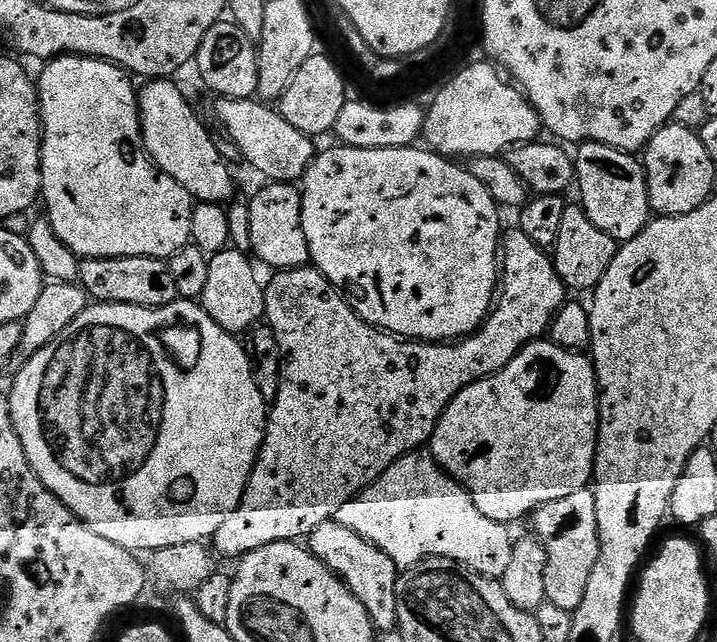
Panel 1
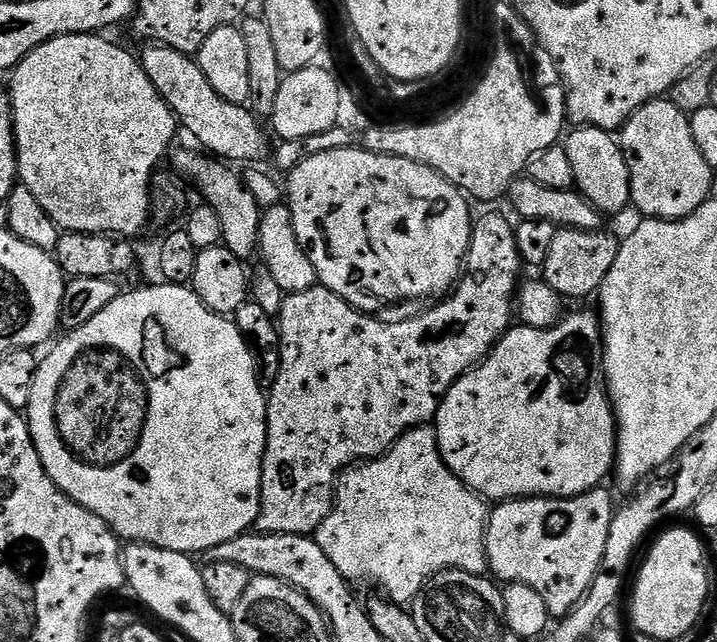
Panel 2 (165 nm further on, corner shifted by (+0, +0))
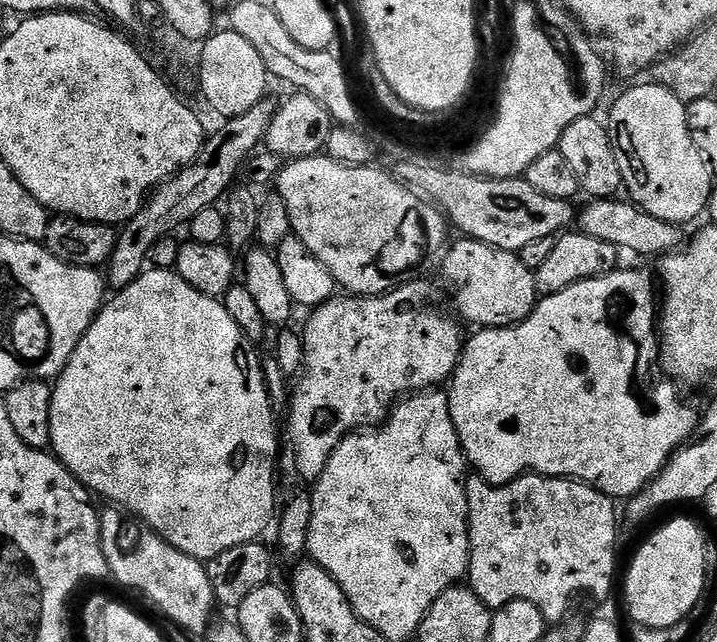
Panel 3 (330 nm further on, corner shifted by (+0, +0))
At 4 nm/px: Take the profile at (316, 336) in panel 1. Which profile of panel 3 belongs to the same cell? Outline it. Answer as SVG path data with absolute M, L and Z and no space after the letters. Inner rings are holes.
M415 280L401 283L397 292L392 290L382 296L348 294L343 297L345 300L333 298L309 315L312 317L308 325L302 328L304 371L295 381L296 389L295 386L291 389L291 403L286 415L286 444L292 447L292 460L302 479L315 482L322 470L326 470L330 454L334 454L344 438L354 432L371 430L383 424L397 398L427 392L451 381L466 343L465 333L460 333L461 321L455 315L447 316L436 308L429 312L416 312L416 303L427 294L428 288L422 281Z

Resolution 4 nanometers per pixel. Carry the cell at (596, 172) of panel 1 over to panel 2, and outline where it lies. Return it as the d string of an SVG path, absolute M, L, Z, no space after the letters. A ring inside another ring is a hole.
M580 126L572 131L567 133L562 146L566 154L570 154L570 162L574 166L576 188L580 195L591 202L605 217L622 211L626 206L629 207L632 204L630 174L624 151L620 149L617 137L613 133L603 132L601 128Z

